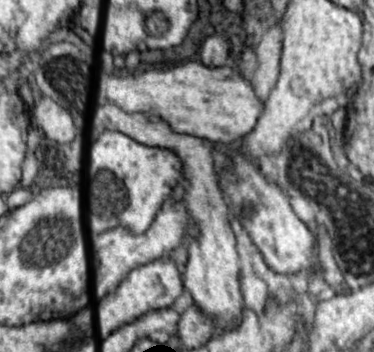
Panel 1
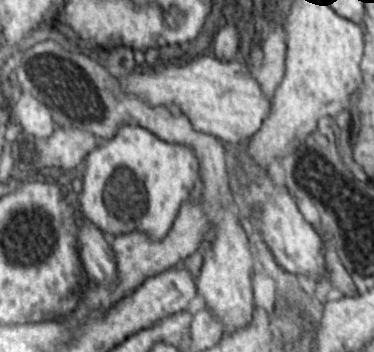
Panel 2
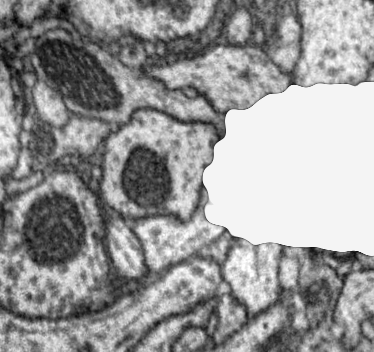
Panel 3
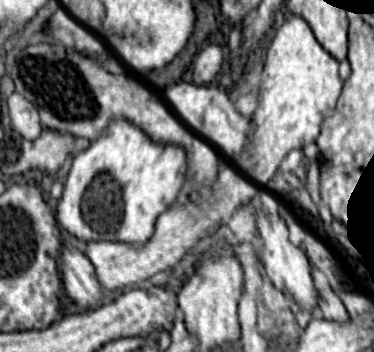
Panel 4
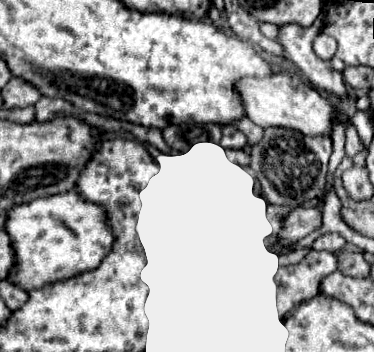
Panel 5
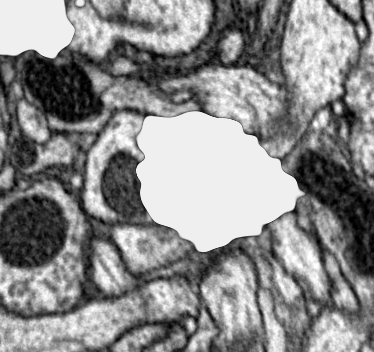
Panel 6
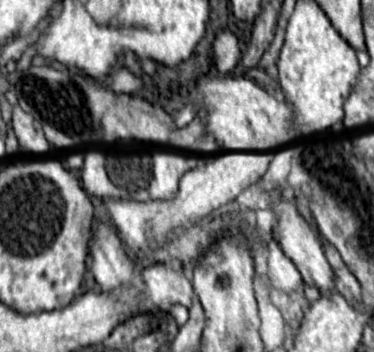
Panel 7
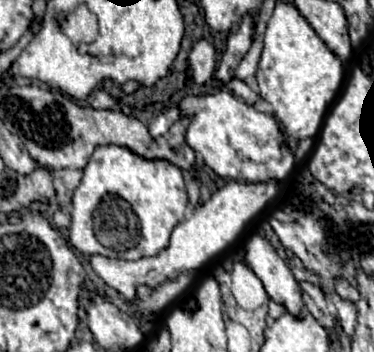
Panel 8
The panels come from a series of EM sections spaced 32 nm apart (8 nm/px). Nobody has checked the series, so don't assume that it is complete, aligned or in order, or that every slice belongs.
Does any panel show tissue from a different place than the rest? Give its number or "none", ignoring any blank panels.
5

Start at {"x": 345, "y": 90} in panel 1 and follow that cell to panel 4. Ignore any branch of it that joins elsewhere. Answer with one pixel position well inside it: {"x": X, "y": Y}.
{"x": 300, "y": 88}

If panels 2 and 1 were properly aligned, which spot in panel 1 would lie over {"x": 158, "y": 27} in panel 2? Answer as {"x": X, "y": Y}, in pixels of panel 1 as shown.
{"x": 139, "y": 33}

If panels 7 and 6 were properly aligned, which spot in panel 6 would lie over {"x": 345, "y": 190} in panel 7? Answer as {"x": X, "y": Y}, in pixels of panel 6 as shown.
{"x": 345, "y": 201}

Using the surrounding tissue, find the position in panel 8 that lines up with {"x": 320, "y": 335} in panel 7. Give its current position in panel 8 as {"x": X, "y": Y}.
{"x": 288, "y": 348}

